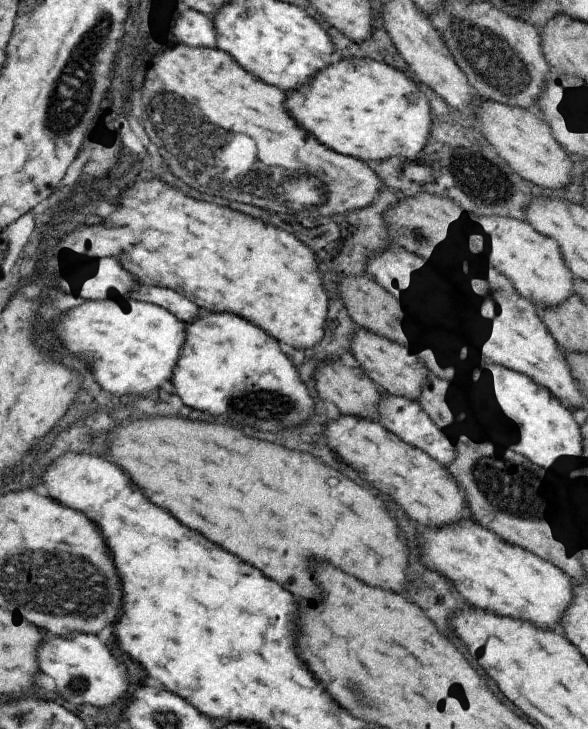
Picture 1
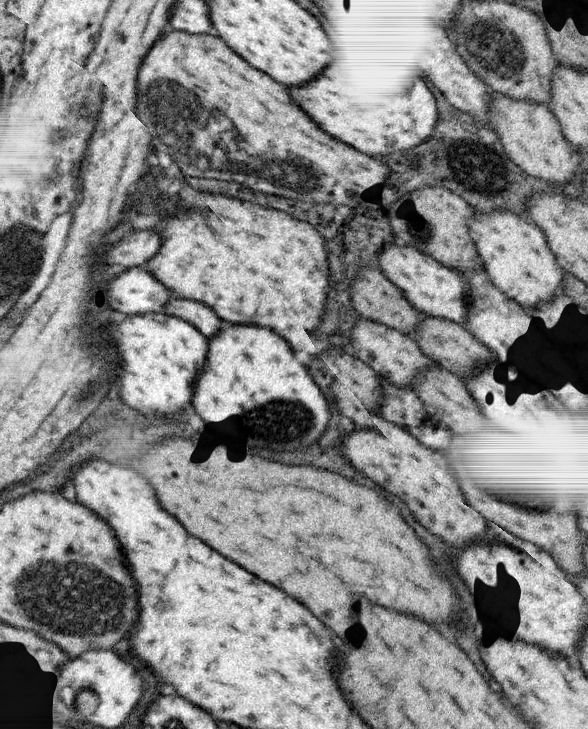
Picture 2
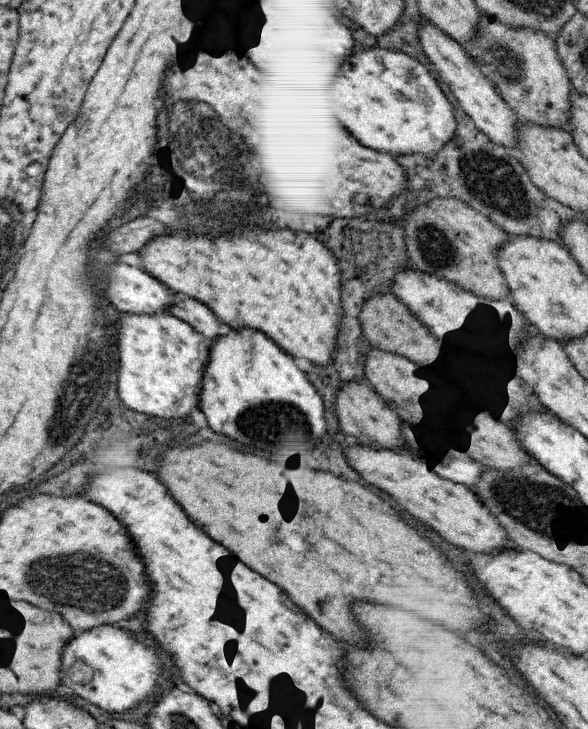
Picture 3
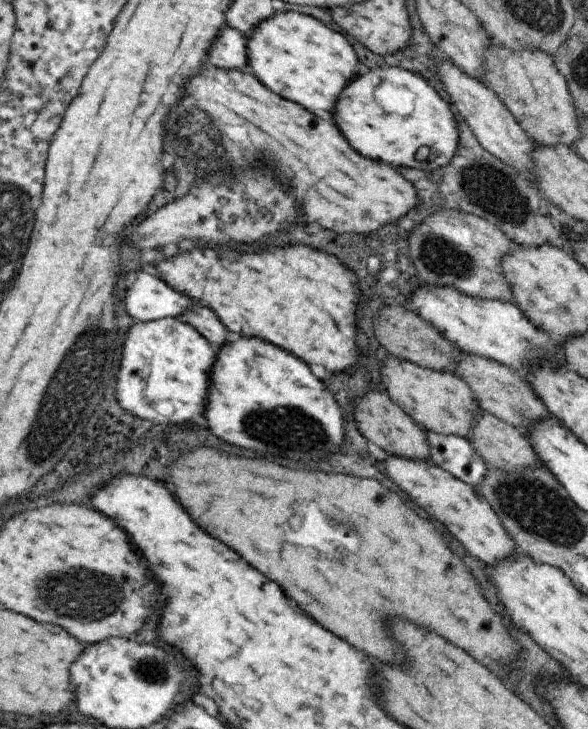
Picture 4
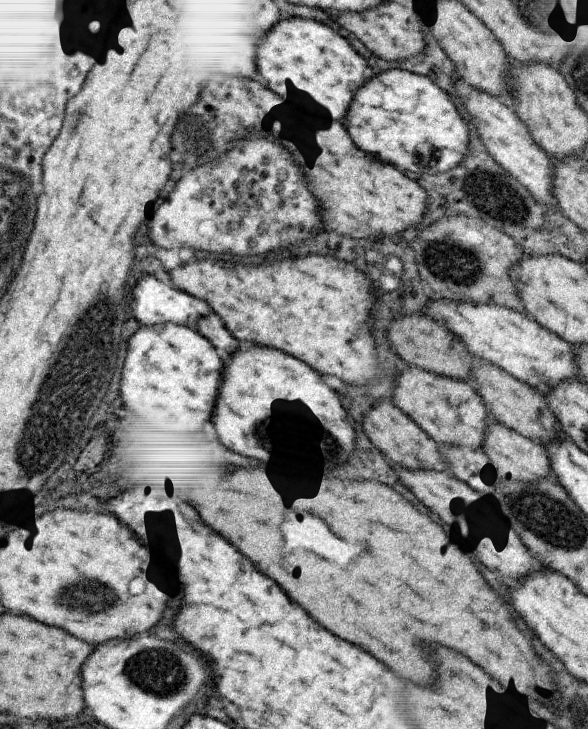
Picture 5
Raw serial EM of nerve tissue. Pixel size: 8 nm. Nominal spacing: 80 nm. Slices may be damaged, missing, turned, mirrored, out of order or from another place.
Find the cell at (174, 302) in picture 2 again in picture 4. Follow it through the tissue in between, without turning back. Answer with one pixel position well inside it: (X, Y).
(202, 319)

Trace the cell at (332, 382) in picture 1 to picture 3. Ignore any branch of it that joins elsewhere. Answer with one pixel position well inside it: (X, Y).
(359, 412)

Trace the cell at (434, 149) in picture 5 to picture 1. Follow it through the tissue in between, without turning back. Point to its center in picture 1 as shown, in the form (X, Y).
(357, 107)

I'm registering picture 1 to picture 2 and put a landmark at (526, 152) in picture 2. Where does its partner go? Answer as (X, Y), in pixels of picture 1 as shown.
(535, 169)

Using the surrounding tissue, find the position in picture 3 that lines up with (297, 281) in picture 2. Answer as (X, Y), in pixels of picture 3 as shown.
(301, 300)

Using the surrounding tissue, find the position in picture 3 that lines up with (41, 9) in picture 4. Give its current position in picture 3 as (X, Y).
(48, 18)

